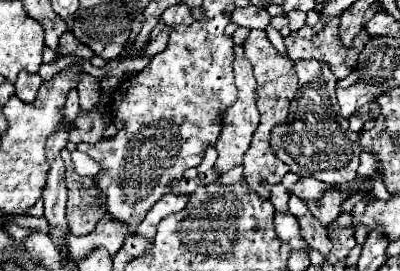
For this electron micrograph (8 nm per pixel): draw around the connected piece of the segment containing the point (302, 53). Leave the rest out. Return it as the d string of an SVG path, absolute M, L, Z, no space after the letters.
M333 16L331 20L321 20L315 26L303 26L299 32L293 32L285 38L285 46L291 60L317 60L327 64L335 76L347 76L357 66L357 58L369 38L371 36L365 30L361 30L351 46L343 46L339 38L339 16Z

